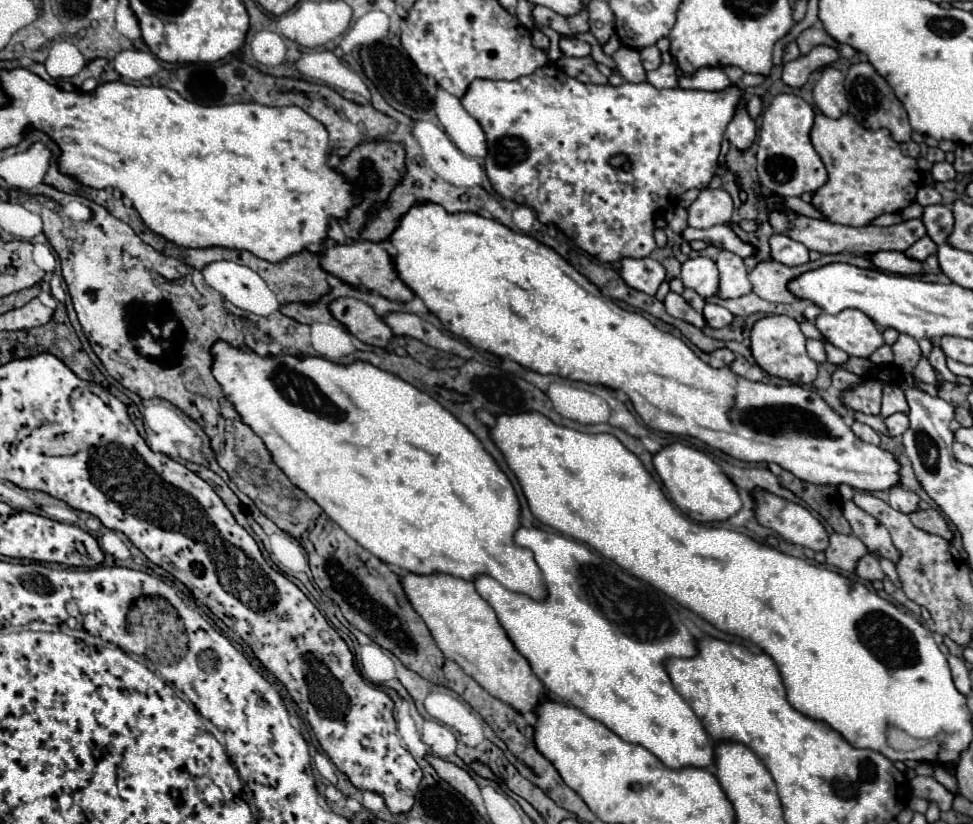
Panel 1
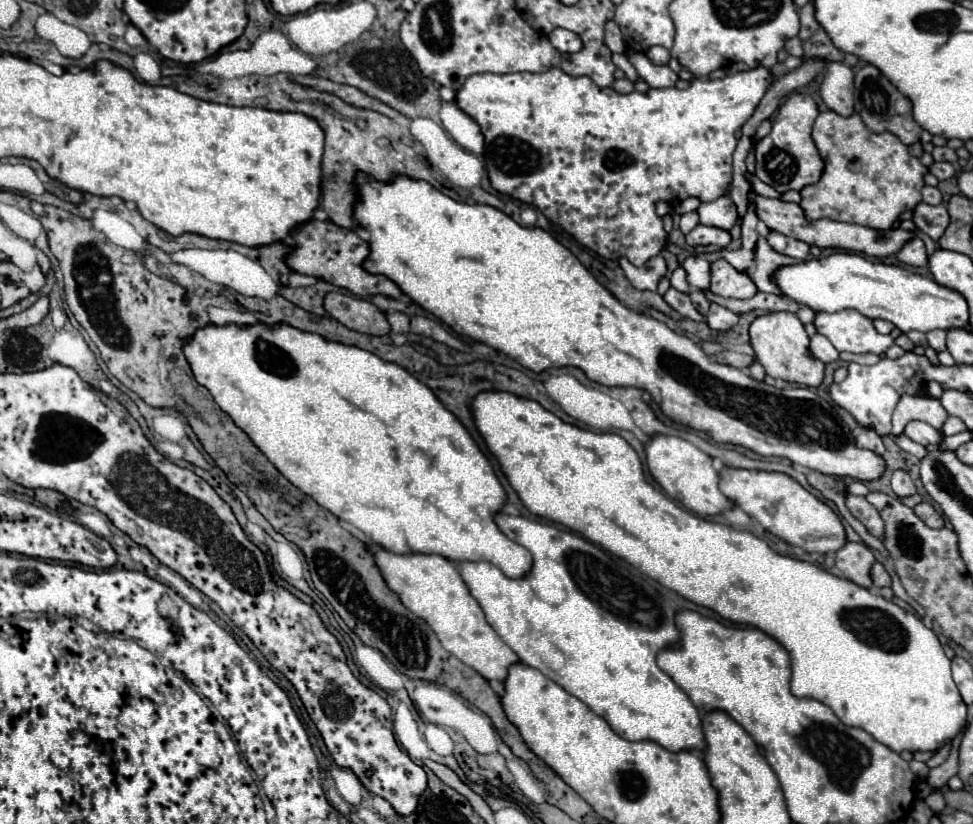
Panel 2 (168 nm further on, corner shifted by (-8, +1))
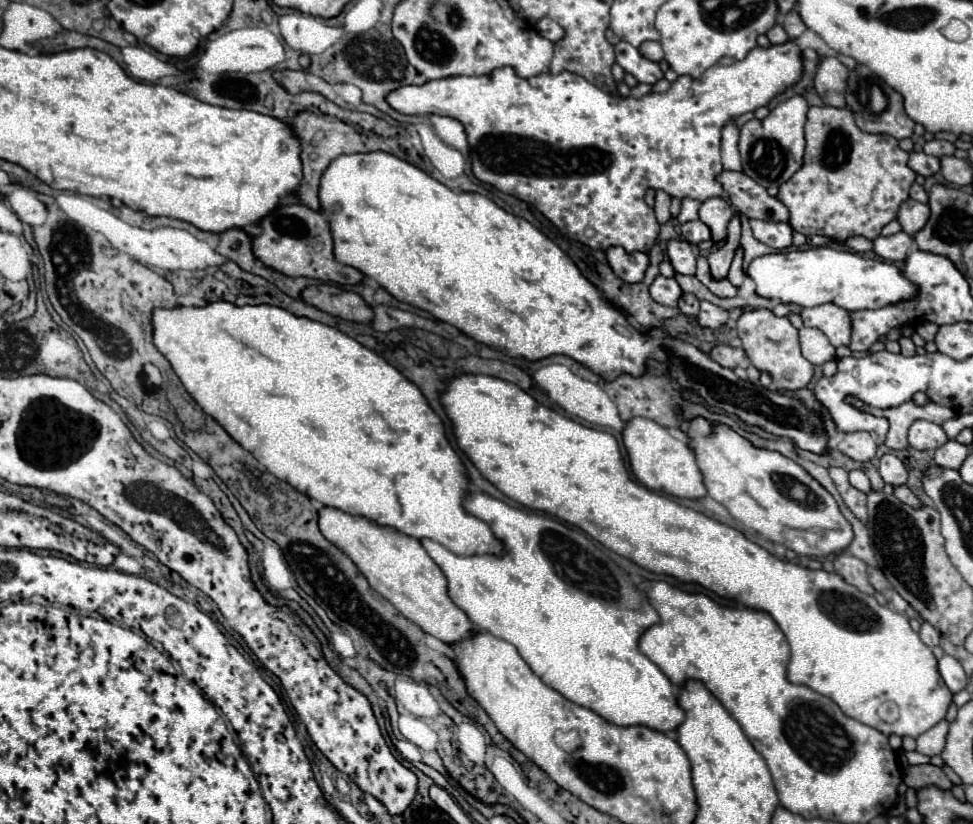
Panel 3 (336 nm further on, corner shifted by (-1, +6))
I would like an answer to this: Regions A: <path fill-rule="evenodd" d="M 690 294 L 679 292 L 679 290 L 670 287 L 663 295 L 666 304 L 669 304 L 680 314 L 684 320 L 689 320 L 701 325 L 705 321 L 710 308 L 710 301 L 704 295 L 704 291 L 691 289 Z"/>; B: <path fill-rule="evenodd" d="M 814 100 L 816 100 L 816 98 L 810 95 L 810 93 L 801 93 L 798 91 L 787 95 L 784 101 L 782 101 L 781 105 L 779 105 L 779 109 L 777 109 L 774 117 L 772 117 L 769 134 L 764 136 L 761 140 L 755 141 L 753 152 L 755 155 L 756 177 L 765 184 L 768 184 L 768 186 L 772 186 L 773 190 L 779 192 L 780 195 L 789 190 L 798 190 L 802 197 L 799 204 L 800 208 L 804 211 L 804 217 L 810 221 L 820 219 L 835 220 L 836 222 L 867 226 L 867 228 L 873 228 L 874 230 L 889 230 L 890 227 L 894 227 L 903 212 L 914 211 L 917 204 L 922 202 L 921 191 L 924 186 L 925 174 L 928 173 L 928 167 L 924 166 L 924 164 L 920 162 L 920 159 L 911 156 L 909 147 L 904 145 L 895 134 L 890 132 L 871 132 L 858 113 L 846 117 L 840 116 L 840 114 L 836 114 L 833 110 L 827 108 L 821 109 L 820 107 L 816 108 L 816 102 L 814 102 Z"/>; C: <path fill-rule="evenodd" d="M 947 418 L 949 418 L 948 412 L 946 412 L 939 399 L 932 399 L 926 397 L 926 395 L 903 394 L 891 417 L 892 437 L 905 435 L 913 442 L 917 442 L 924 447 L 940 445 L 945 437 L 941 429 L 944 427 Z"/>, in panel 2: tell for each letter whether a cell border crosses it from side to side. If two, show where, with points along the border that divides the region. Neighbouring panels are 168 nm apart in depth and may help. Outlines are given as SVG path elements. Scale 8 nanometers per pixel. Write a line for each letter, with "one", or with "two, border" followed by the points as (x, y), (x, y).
A: two, border (689, 295), (691, 303), (704, 317)
B: two, border (820, 108), (810, 134), (823, 162), (823, 169), (814, 183), (809, 183), (798, 190)
C: two, border (940, 430), (925, 421), (912, 420), (904, 427), (903, 434)

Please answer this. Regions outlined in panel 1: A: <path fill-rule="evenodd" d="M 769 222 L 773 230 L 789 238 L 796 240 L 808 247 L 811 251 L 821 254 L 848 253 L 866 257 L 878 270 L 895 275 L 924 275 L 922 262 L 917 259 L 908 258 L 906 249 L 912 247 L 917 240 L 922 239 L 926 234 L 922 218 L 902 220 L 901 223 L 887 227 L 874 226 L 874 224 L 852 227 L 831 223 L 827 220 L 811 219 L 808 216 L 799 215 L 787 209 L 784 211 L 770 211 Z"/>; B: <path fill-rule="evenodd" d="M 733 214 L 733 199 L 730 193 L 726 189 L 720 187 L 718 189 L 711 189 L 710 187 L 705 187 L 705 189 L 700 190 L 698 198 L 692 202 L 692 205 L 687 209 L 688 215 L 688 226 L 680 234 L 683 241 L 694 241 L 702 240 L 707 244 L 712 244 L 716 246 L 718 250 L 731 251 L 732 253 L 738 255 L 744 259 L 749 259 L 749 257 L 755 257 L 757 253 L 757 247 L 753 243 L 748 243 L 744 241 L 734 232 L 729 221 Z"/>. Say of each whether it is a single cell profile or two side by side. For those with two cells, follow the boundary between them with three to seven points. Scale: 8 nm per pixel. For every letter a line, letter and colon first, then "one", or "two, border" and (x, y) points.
A: two, border (904, 252), (902, 250), (877, 250), (874, 253), (863, 255)
B: two, border (728, 224), (718, 223), (707, 228), (689, 226)

